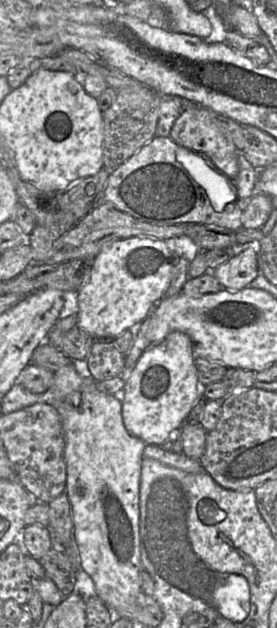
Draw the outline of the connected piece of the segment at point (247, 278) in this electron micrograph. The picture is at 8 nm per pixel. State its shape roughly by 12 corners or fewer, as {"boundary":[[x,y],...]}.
{"boundary":[[258,243],[215,270],[225,289],[241,290],[260,273]]}

